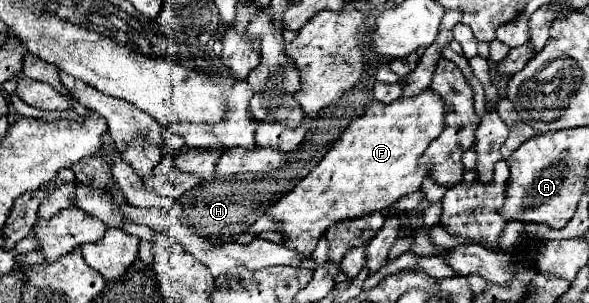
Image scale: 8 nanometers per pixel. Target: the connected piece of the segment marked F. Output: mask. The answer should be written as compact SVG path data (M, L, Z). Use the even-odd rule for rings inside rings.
M431 88L419 96L399 98L391 104L373 100L363 116L355 118L305 178L285 196L277 200L265 214L277 224L289 248L309 256L317 238L337 220L373 214L389 208L403 196L421 190L423 178L429 174L427 164L419 164L425 148L445 128L445 100Z

